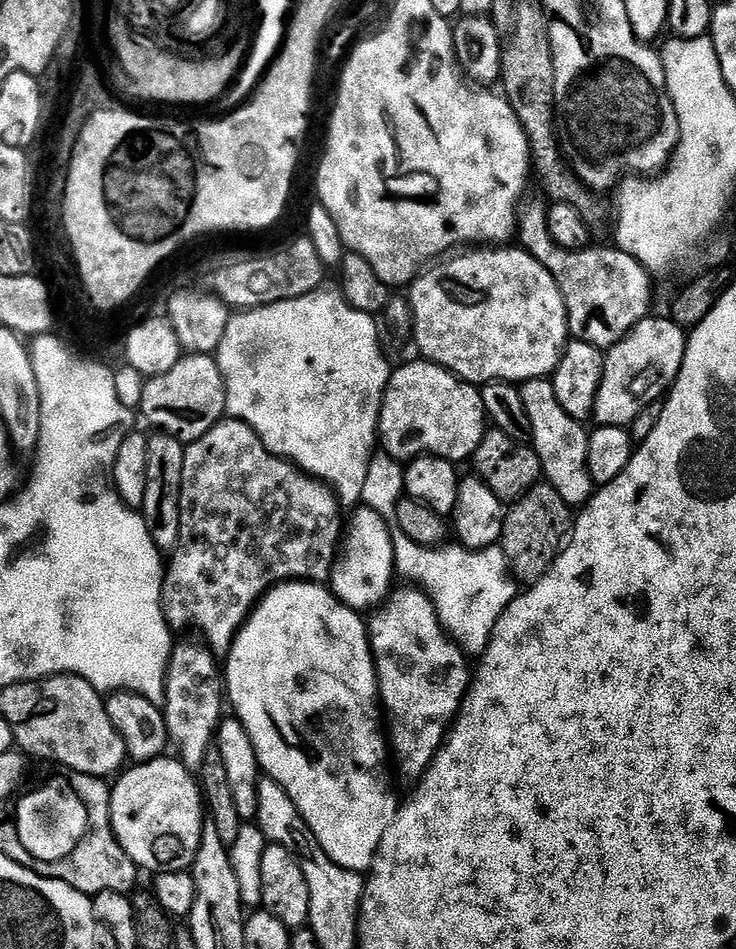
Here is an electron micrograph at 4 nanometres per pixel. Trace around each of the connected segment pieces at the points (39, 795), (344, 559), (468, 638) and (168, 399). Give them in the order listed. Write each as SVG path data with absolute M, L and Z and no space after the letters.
M67 777L65 779L54 778L21 798L18 810L15 809L14 812L14 830L19 847L21 844L34 859L46 862L48 866L63 863L71 857L72 852L77 848L78 842L88 832L86 806Z
M367 506L357 507L353 512L356 513L349 520L347 517L336 562L332 565L330 588L348 607L365 610L379 605L389 595L393 587L392 576L396 572L396 550L393 533L388 533L389 521L385 517Z
M446 546L446 580L423 580L419 587L432 601L440 627L468 654L483 654L488 649L498 618L518 594L506 554L498 546L475 550Z
M188 354L164 374L151 377L144 385L138 412L153 424L153 429L184 442L194 441L211 430L226 416L224 375L220 372L217 357L212 354Z

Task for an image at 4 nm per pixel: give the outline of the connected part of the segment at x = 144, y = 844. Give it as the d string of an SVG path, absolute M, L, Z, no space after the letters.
M157 758L154 760L146 760L137 763L135 766L129 767L127 770L119 773L118 779L120 781L117 784L111 785L112 789L112 829L114 834L118 838L118 842L122 846L122 850L126 850L126 854L132 861L135 862L137 869L144 870L149 868L152 874L159 873L161 870L167 870L170 872L178 872L181 870L191 869L193 862L196 860L196 855L200 849L200 843L202 842L202 834L204 833L204 825L206 823L206 799L202 791L201 785L198 783L197 777L193 773L189 772L186 765L180 763L179 759L171 758Z

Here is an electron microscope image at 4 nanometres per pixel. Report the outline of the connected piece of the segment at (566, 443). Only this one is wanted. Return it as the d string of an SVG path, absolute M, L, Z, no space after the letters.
M540 377L525 380L519 389L522 402L525 403L526 412L530 417L532 428L530 440L539 456L541 473L545 481L554 485L569 507L583 507L596 489L592 476L588 472L588 437L590 434L587 427L562 408L549 379Z

